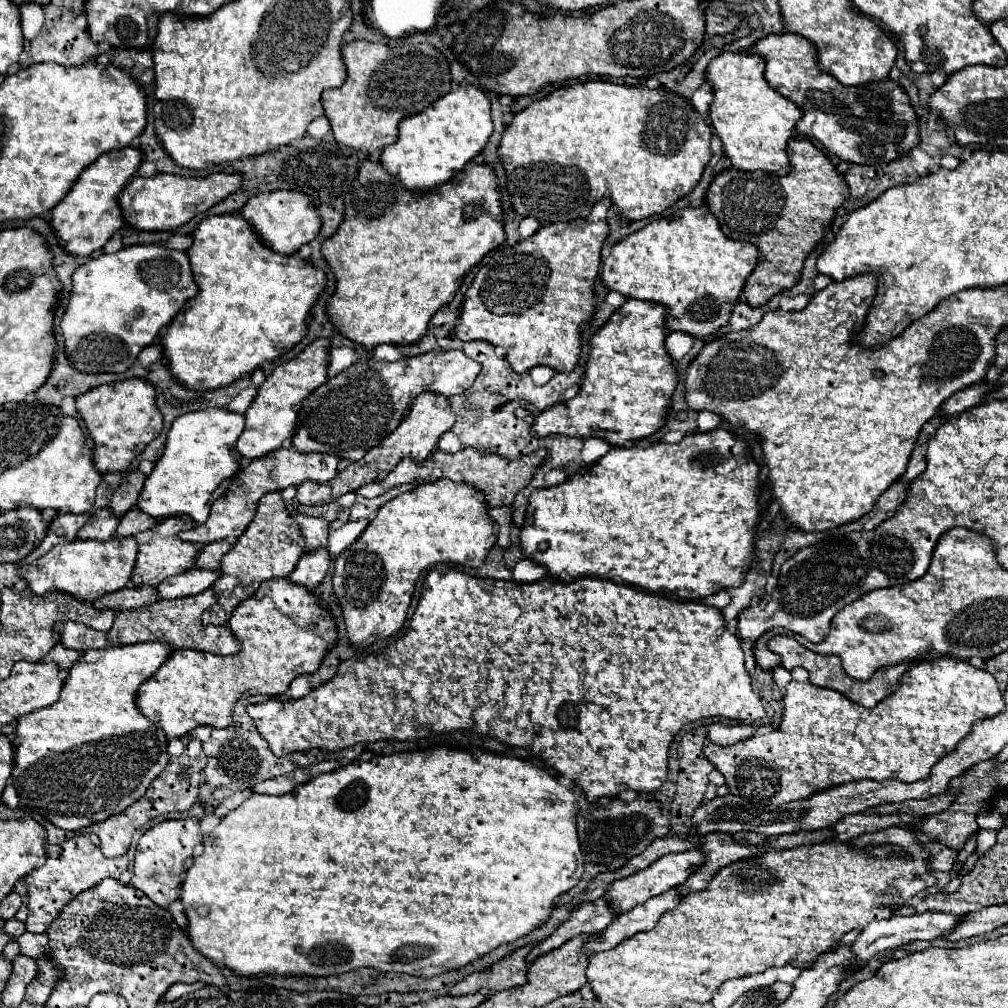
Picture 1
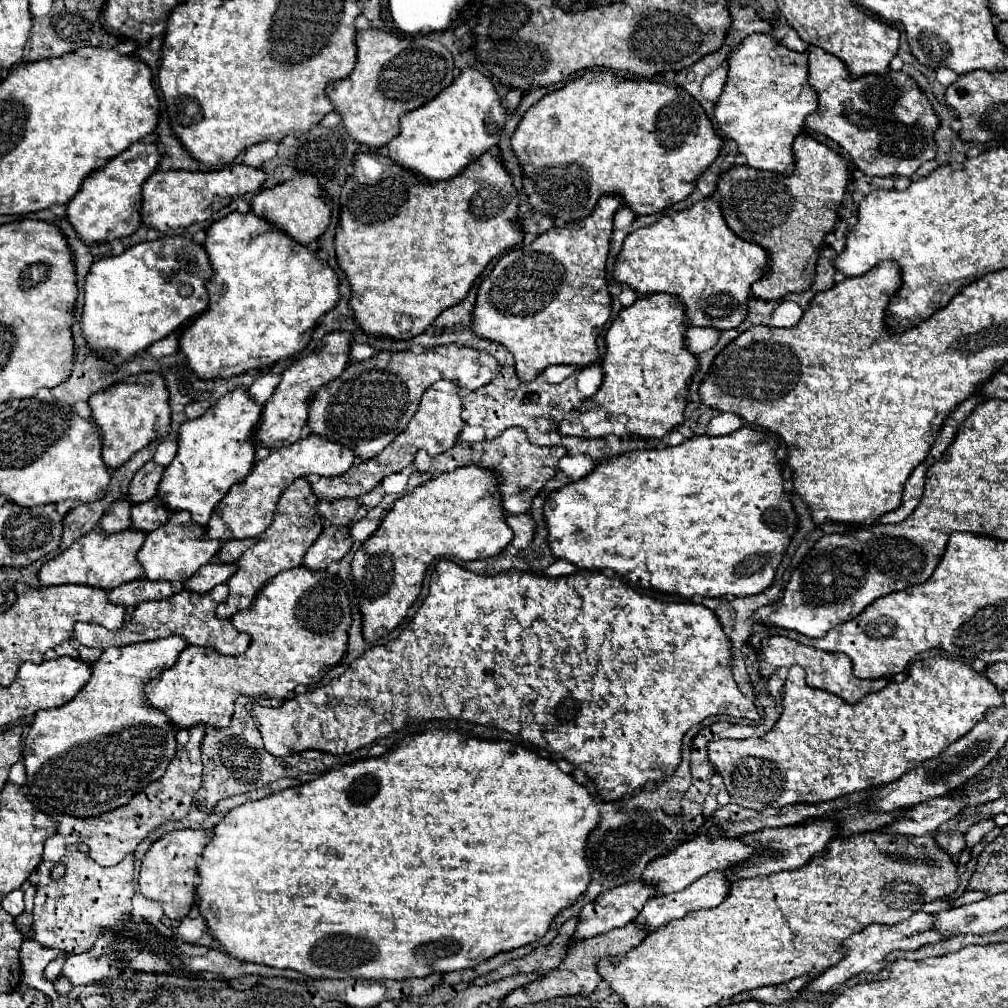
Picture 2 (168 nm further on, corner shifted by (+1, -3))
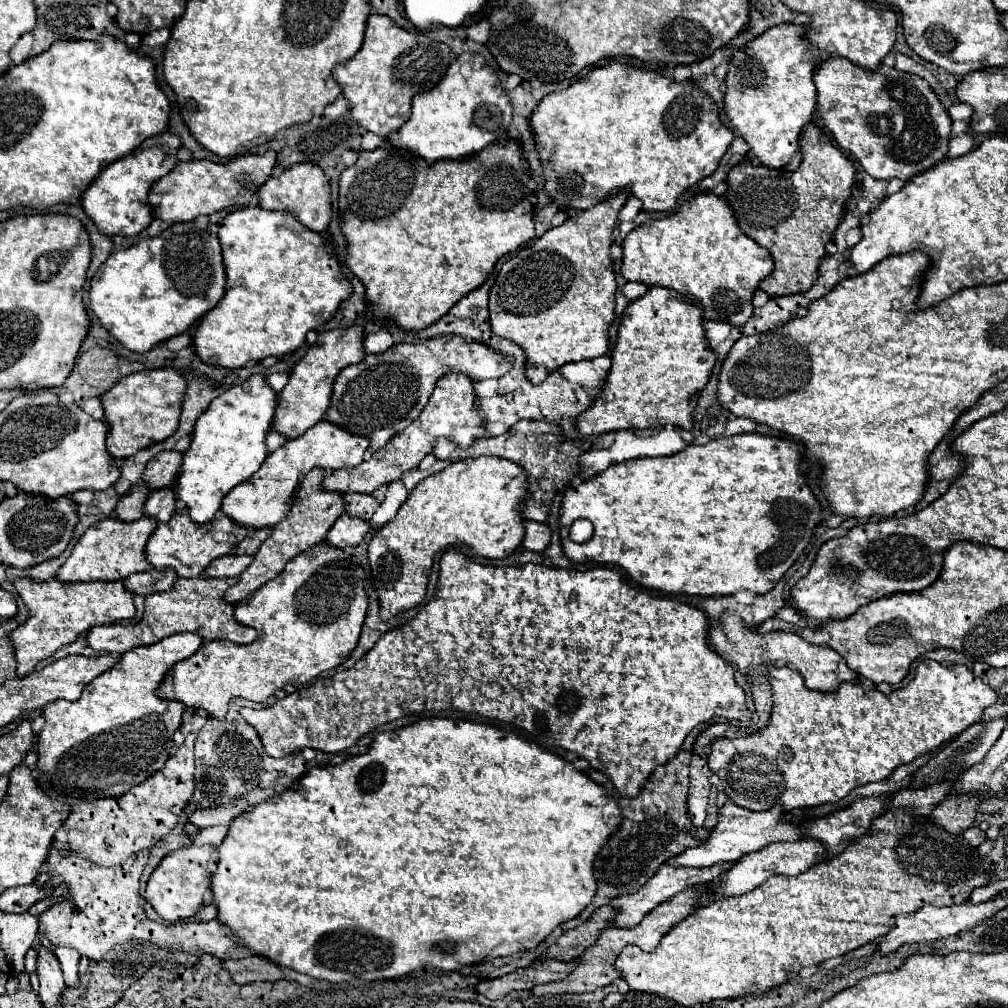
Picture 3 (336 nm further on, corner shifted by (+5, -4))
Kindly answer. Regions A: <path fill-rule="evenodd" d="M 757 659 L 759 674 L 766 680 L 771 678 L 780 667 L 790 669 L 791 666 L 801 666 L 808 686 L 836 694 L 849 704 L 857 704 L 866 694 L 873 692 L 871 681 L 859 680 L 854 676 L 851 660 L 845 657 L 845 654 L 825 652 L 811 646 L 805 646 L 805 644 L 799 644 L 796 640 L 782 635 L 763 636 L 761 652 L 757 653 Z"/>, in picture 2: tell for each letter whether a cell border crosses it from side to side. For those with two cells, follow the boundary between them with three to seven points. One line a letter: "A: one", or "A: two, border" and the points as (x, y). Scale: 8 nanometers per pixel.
A: one

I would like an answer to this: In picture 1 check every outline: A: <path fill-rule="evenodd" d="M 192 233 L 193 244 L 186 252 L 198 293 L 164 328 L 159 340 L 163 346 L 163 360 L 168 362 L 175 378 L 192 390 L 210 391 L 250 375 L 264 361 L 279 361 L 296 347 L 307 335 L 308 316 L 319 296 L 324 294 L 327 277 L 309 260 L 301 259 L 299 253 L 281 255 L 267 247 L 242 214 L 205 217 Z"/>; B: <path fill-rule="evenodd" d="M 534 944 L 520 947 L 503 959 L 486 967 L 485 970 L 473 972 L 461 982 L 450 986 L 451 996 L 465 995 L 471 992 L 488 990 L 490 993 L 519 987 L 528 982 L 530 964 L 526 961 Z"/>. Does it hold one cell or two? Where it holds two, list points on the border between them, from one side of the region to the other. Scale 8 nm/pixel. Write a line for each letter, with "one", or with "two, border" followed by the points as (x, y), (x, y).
A: one
B: one

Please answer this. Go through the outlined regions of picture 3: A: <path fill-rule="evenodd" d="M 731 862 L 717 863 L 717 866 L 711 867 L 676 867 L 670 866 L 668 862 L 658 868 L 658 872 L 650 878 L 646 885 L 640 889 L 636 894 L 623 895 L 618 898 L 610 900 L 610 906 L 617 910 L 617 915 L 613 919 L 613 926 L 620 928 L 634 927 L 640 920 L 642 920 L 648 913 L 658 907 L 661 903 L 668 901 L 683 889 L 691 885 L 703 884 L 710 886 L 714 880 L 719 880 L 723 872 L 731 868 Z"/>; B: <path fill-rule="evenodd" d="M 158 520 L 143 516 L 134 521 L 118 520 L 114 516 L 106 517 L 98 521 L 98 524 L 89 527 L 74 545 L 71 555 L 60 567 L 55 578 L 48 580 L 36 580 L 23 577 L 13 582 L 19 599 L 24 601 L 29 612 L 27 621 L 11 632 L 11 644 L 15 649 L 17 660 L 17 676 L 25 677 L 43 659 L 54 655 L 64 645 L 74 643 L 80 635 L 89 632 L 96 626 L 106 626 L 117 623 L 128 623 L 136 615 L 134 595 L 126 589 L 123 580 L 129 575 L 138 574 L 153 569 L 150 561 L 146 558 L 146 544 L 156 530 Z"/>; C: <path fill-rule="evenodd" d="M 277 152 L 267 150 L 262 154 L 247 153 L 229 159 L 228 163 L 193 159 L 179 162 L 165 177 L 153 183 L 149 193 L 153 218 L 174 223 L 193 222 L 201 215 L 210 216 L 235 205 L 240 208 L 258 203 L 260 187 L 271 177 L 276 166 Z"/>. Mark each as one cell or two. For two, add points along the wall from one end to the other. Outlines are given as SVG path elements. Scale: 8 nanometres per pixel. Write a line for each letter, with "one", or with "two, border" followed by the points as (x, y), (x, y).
A: one
B: two, border (54, 578), (62, 581), (122, 580)
C: one

